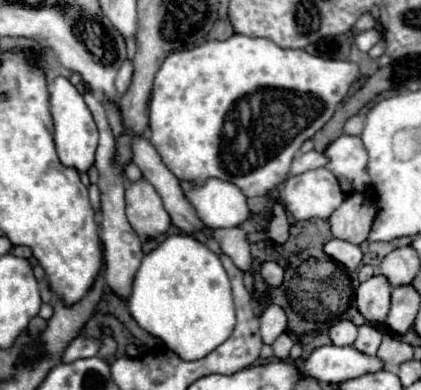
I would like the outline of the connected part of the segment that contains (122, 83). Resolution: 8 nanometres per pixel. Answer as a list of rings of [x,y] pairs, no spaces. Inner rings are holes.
[[[125,60],[125,64],[121,66],[121,70],[119,70],[117,78],[115,78],[115,88],[117,88],[119,94],[123,94],[129,88],[131,76],[133,76],[133,64],[131,64],[131,60]]]

